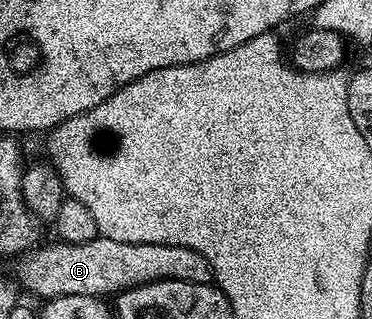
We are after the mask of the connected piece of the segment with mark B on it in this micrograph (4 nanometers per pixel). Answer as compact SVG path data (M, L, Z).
M98 236L91 243L82 245L45 245L42 249L30 248L22 252L17 261L17 281L29 293L34 293L40 299L62 297L63 295L91 295L102 299L118 293L126 293L147 283L156 281L182 281L183 283L199 283L207 285L213 281L211 263L199 255L199 251L191 251L191 247L175 247L159 243L115 243L115 239Z

